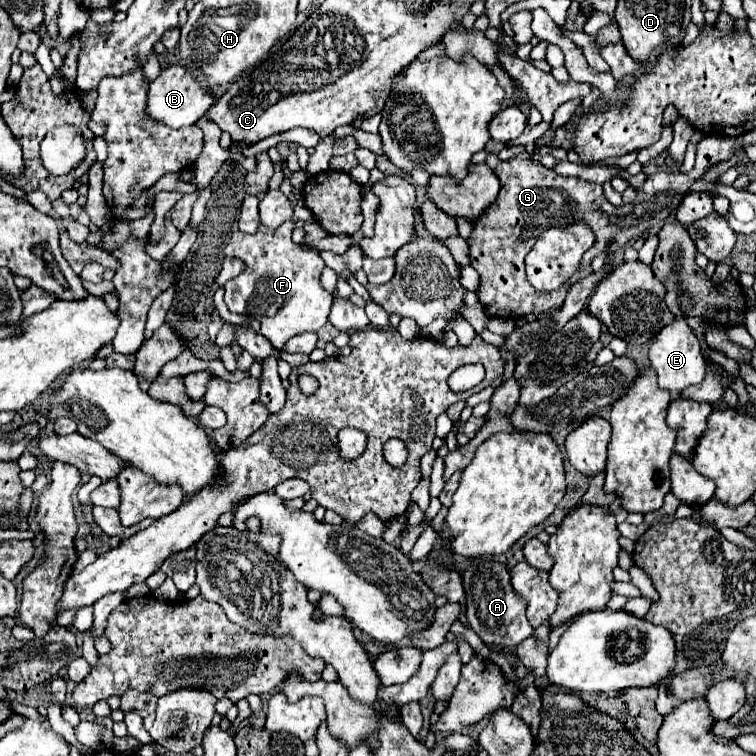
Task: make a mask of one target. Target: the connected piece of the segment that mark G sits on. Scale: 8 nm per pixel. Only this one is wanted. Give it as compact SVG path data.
M525 156L499 162L495 174L503 186L501 194L497 202L475 222L475 230L467 240L471 248L471 266L481 276L477 296L491 316L523 318L531 312L541 314L563 306L569 286L577 282L575 277L571 277L557 292L539 292L529 284L529 280L523 280L523 260L543 230L571 222L585 222L595 232L595 244L583 255L580 267L591 266L591 260L601 252L611 256L633 238L633 232L629 232L631 228L627 228L623 218L635 214L635 206L623 204L621 208L615 208L605 198L599 184L571 176L559 176Z

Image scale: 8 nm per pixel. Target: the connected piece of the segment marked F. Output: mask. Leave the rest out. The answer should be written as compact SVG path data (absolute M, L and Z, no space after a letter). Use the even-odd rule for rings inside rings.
M287 220L279 228L259 226L255 234L235 232L225 246L227 258L237 258L245 264L243 274L229 280L225 288L225 304L231 312L257 318L263 336L275 350L283 350L285 342L303 332L317 332L329 316L333 296L319 284L325 262L319 254L299 248L291 240L293 222Z

